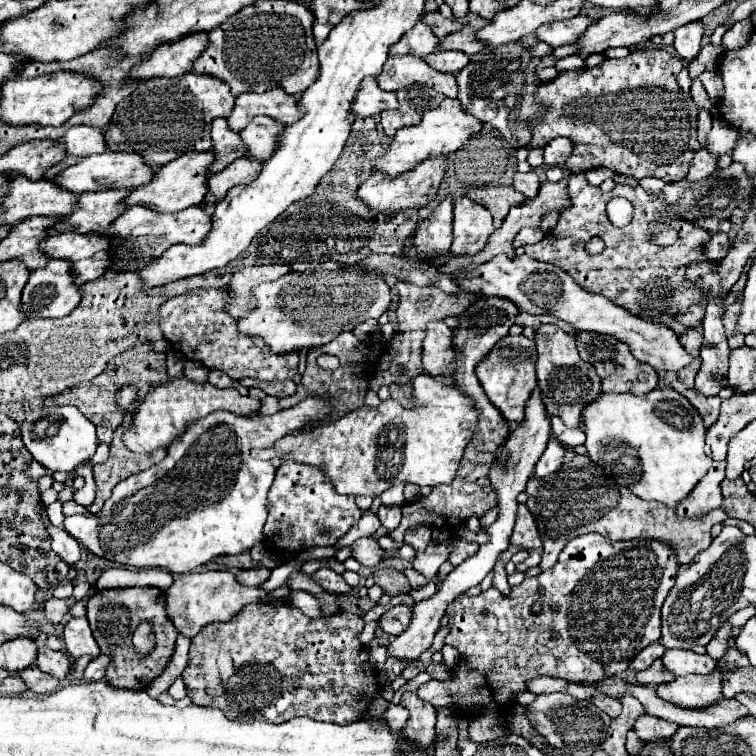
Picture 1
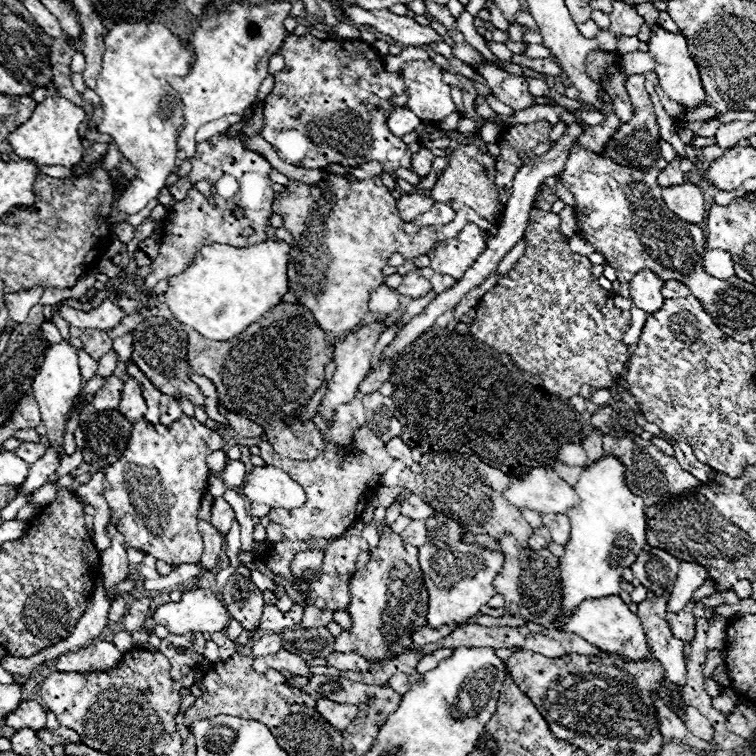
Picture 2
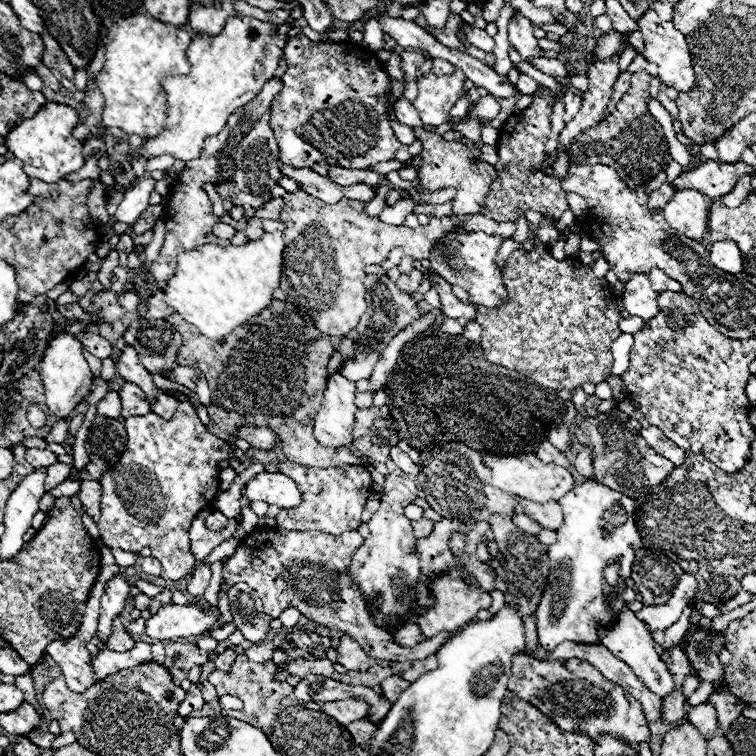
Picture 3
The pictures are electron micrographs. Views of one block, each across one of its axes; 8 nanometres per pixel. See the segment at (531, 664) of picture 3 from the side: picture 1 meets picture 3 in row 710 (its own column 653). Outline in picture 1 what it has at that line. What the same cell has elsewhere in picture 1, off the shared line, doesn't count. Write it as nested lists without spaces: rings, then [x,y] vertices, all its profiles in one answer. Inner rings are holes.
[[[586,534],[586,536],[578,536],[574,540],[570,540],[570,544],[566,544],[566,548],[560,552],[558,556],[558,562],[534,576],[534,578],[526,578],[520,586],[514,586],[512,588],[512,594],[508,598],[504,598],[496,588],[488,588],[486,592],[478,594],[478,596],[458,596],[454,602],[448,604],[446,608],[446,618],[450,622],[450,632],[446,636],[446,644],[454,646],[460,654],[462,654],[462,660],[460,664],[454,668],[454,674],[450,680],[446,682],[438,682],[438,680],[430,680],[426,684],[422,684],[418,688],[418,696],[426,702],[432,702],[436,710],[442,710],[442,708],[450,708],[454,710],[456,714],[462,714],[462,716],[470,716],[470,714],[478,714],[482,710],[494,710],[494,712],[500,712],[502,710],[508,710],[512,706],[512,698],[518,694],[518,692],[524,692],[526,690],[526,680],[534,678],[534,676],[558,676],[558,678],[564,678],[568,682],[576,682],[576,684],[594,684],[606,676],[616,676],[616,674],[622,674],[626,668],[628,668],[628,660],[634,660],[634,656],[638,652],[642,652],[646,646],[650,646],[652,642],[658,642],[660,640],[660,608],[662,608],[662,602],[666,600],[670,588],[674,586],[674,576],[678,572],[678,562],[676,562],[676,556],[674,552],[662,544],[662,542],[656,542],[656,540],[628,540],[628,542],[612,542],[610,538],[606,536],[598,536],[598,534]],[[534,604],[542,604],[542,610],[540,612],[534,612]],[[598,660],[610,660],[606,664],[598,662]]]

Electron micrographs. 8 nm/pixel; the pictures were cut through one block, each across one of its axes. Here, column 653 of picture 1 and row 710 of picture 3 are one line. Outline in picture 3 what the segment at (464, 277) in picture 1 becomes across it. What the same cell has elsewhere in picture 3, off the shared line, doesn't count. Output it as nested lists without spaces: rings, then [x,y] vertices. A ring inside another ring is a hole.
[[[346,698],[346,700],[336,700],[336,702],[320,702],[320,710],[328,716],[332,716],[338,724],[346,726],[354,720],[360,720],[368,714],[368,704],[356,698]]]

